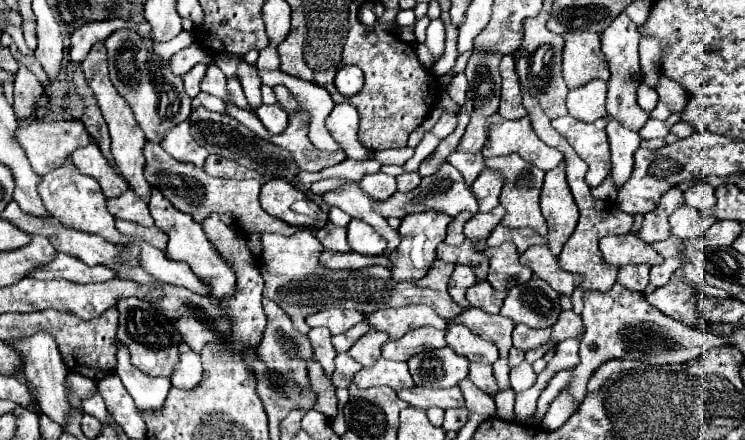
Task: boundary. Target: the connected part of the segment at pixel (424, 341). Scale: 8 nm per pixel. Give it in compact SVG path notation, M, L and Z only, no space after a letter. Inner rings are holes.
M422 326L422 328L410 330L406 336L398 338L398 340L388 340L382 346L382 356L388 360L408 360L410 356L414 356L418 352L444 348L446 346L444 336L446 336L446 330Z

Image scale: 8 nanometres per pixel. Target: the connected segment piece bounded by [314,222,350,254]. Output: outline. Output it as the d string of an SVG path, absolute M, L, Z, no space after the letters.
M328 222L320 232L314 232L314 236L320 240L320 244L326 250L336 250L342 254L350 250L350 246L346 242L346 228L340 228L340 226L334 226Z

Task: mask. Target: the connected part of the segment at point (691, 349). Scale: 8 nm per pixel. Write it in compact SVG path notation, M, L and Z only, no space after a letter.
M618 282L612 286L610 292L584 294L582 320L586 326L586 334L580 342L580 364L574 368L574 380L566 386L578 402L582 402L586 396L584 388L592 372L610 358L636 358L644 362L648 360L650 364L682 364L704 354L710 346L728 344L724 336L716 336L712 332L692 328L664 316L658 308L650 306L644 300L642 292L632 292Z

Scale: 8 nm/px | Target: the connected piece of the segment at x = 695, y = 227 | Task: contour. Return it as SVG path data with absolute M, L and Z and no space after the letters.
M682 204L678 210L674 210L668 216L668 222L670 222L674 236L678 236L682 240L694 240L694 238L702 236L716 222L716 218L714 216L702 216L696 208Z

